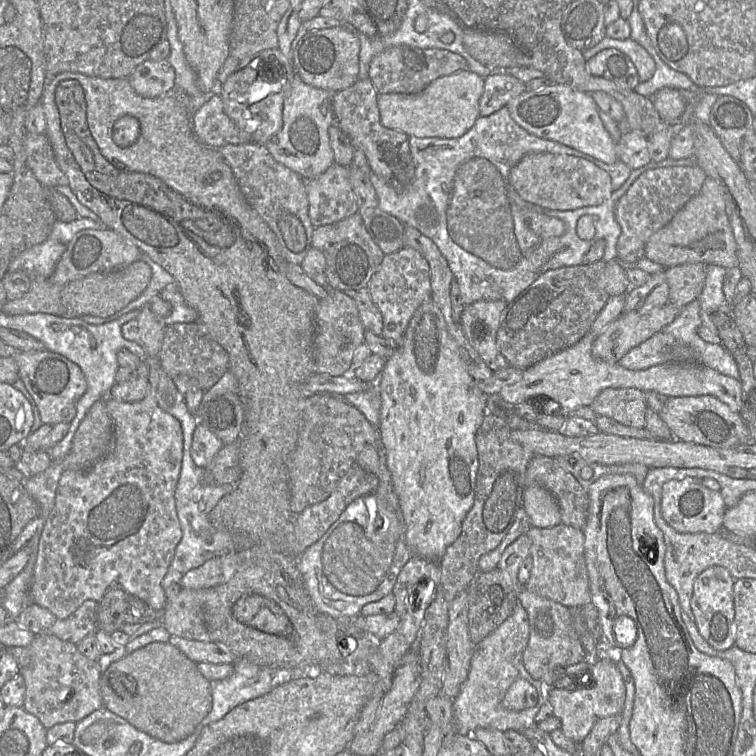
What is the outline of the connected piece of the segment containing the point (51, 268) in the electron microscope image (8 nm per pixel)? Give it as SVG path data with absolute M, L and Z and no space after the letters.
M78 218L71 222L56 220L49 237L43 243L21 252L9 264L8 272L23 270L31 280L35 277L49 278L55 271L68 242L84 229L107 228L89 218Z

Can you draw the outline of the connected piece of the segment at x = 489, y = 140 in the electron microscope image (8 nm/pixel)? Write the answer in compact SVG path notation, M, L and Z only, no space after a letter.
M507 107L489 116L479 116L473 127L459 138L409 136L409 145L415 174L413 180L402 190L395 189L375 173L370 173L370 181L376 191L379 207L405 225L416 228L438 246L459 284L462 300L466 306L479 300L503 300L510 303L546 271L586 264L585 255L596 242L590 243L592 239L584 240L578 236L577 222L583 215L592 215L595 218L595 215L600 213L581 214L576 209L544 209L547 215L564 222L566 226L564 234L558 237L542 237L530 228L527 222L527 204L532 203L520 197L509 178L512 167L525 155L554 153L583 158L609 173L613 190L623 185L632 170L620 160L607 164L560 142L530 134L513 120Z

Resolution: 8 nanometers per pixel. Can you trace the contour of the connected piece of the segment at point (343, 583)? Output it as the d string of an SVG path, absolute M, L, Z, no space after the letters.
M381 446L379 458L377 490L352 501L329 530L297 558L313 604L337 620L351 620L365 605L390 594L400 571L412 557L406 544L401 507Z

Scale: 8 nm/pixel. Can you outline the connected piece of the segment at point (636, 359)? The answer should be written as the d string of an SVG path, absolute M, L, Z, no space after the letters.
M659 331L632 348L618 363L629 370L645 370L655 365L668 363L667 348L674 345L677 345L677 342L672 335Z

